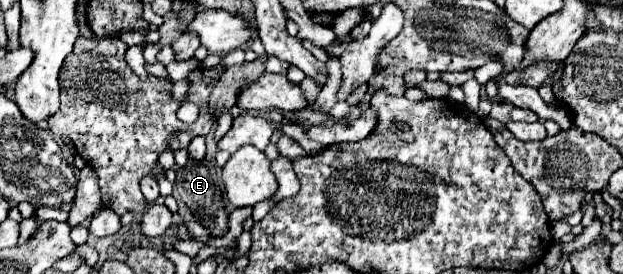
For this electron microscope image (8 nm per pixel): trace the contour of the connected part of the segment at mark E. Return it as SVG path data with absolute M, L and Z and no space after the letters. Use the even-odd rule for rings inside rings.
M189 159L179 171L177 171L177 181L175 181L175 191L181 197L181 201L191 209L193 217L197 223L201 223L207 229L213 229L209 237L217 239L223 237L229 231L229 211L223 199L223 181L221 181L221 169L213 159L203 159L195 161Z

